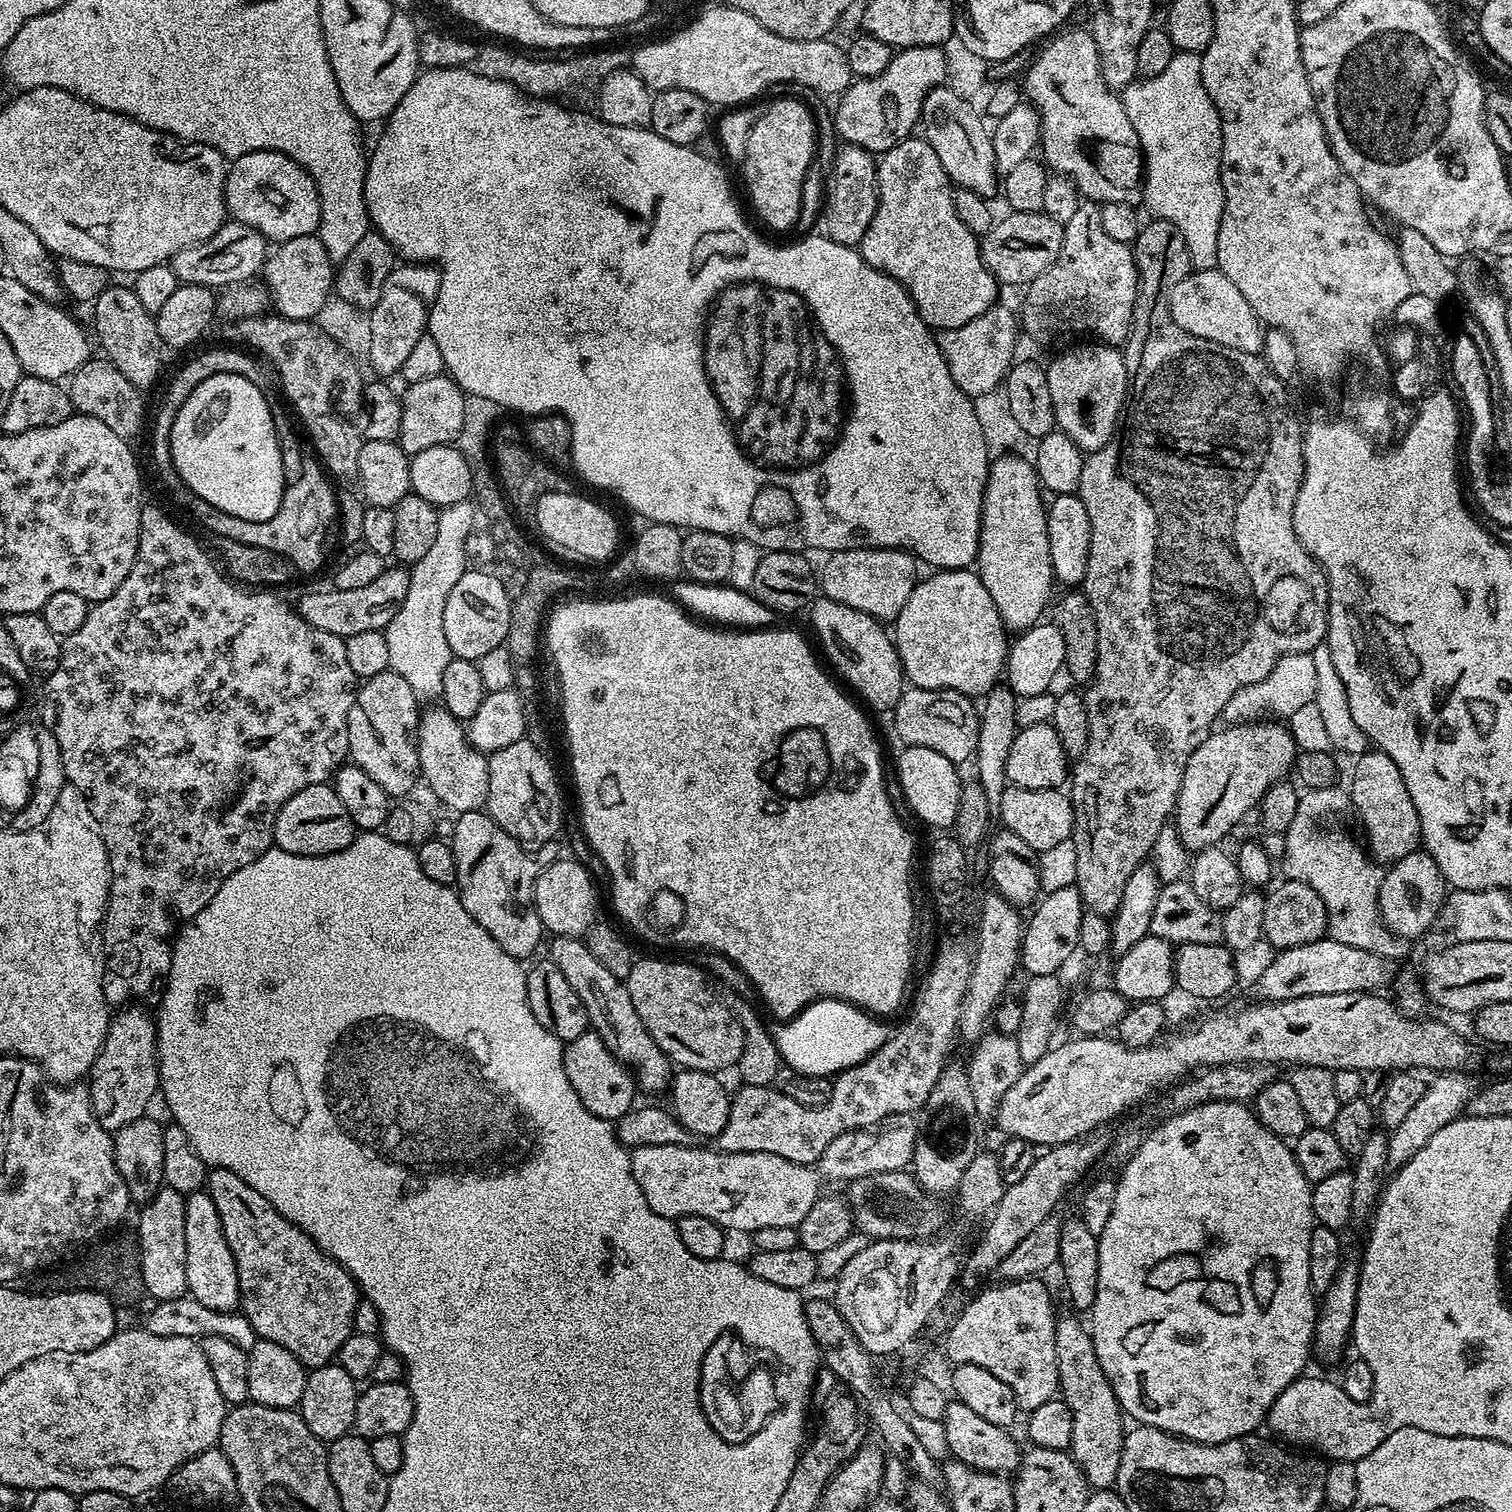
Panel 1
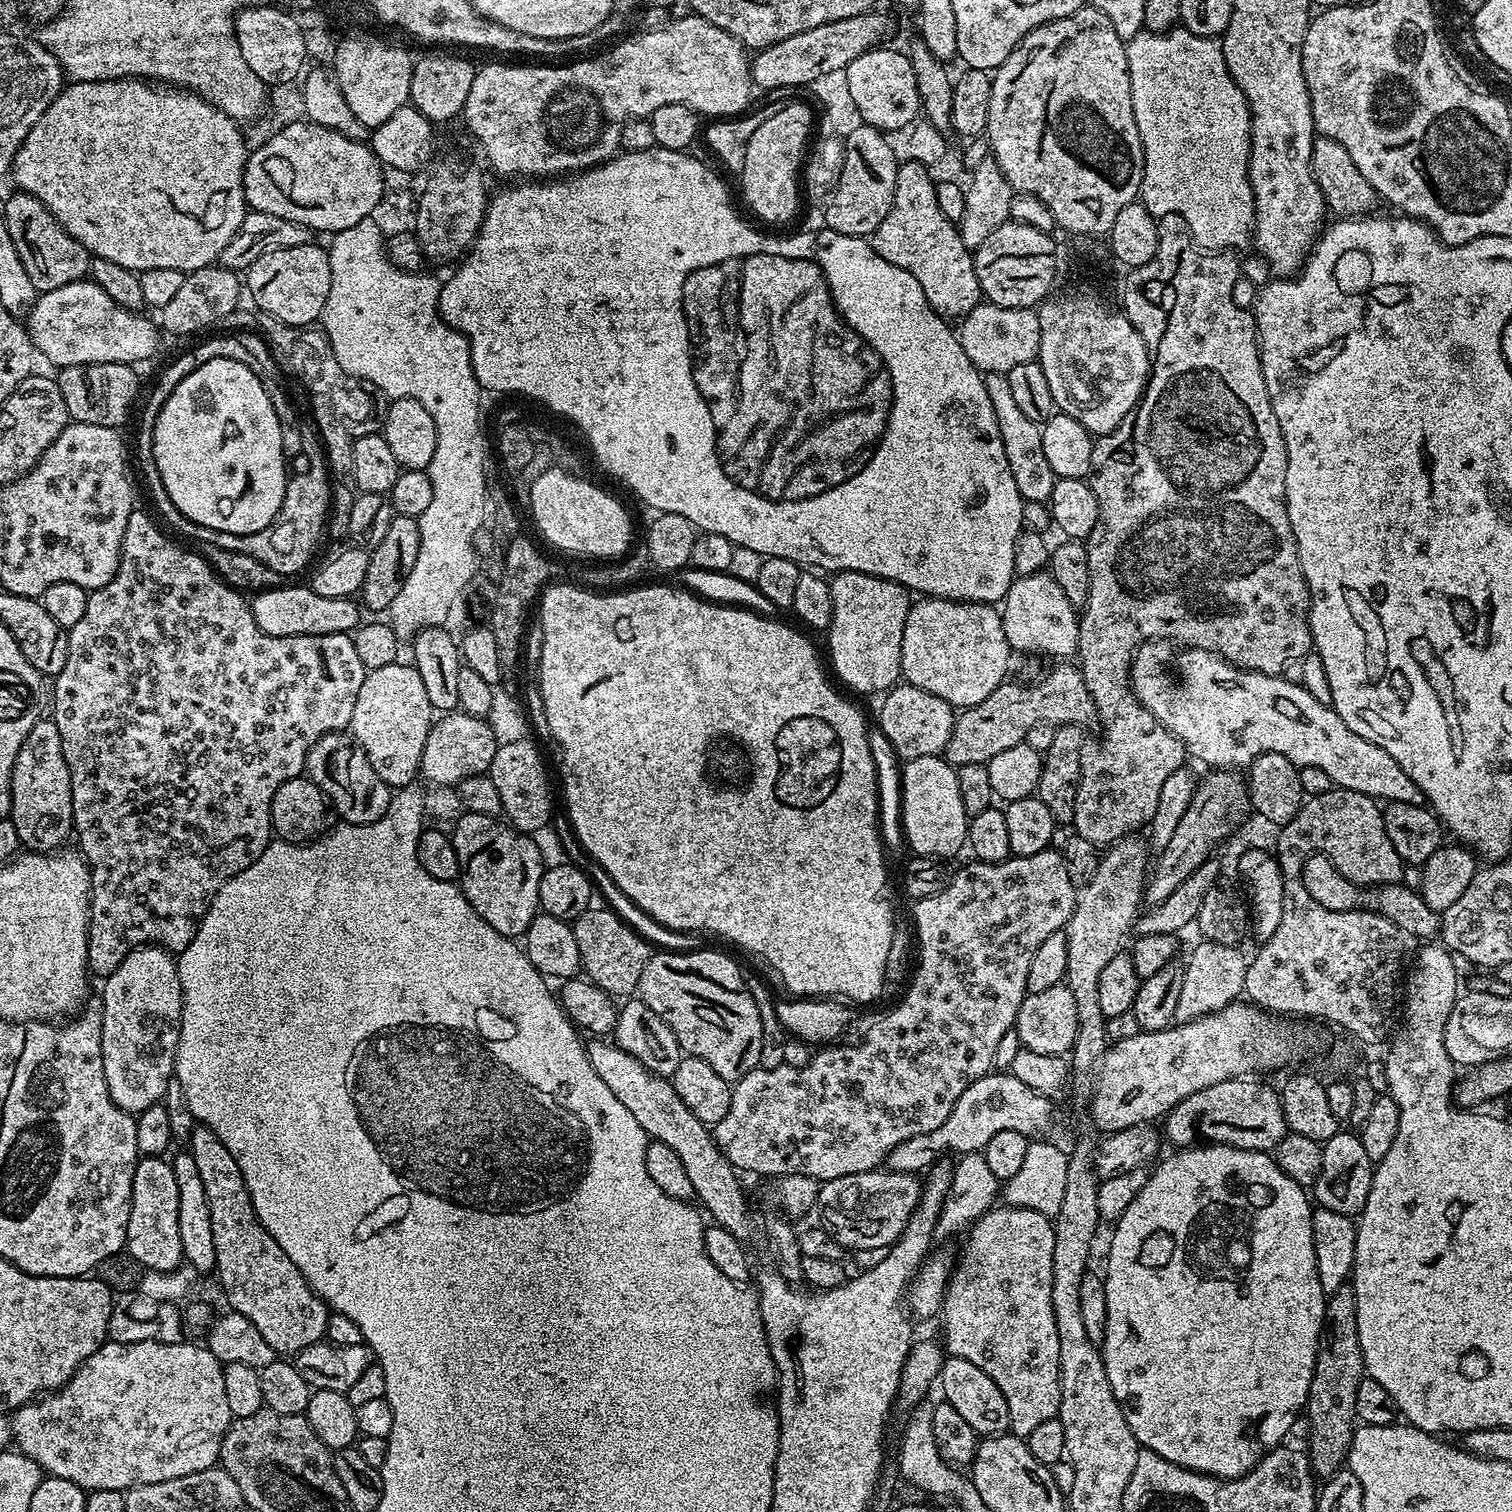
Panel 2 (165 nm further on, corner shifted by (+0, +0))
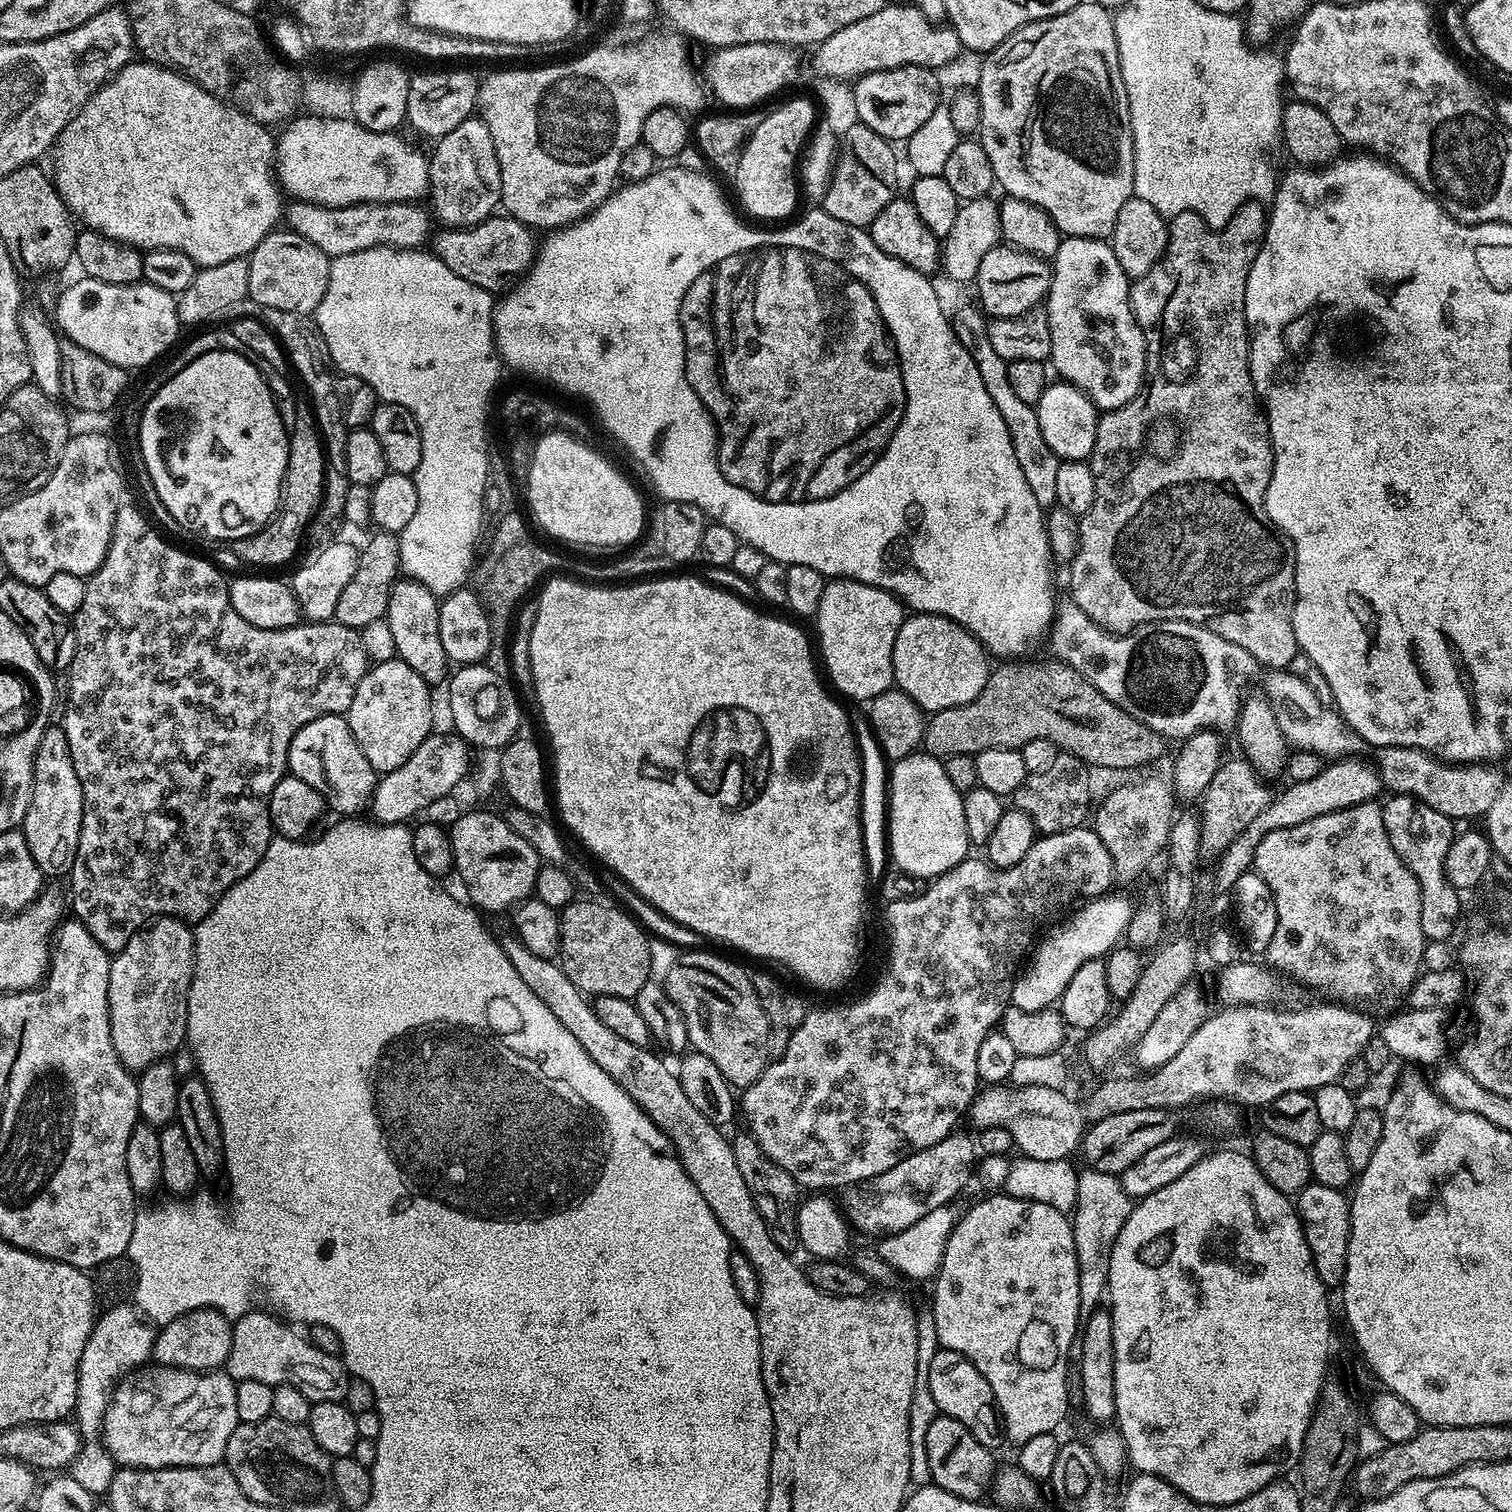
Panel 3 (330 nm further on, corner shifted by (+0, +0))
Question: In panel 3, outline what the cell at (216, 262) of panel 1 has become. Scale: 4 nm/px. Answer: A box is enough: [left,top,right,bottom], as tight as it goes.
[286,202,434,258]

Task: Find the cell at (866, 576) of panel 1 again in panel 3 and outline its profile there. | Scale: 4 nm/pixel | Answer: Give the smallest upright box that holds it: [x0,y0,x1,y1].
[814,578,906,702]

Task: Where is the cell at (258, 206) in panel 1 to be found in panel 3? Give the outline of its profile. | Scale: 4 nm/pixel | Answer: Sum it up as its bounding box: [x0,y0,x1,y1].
[274,115,430,208]

